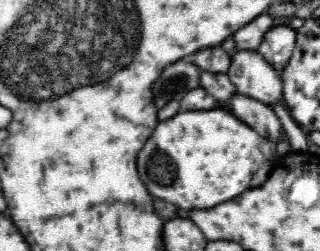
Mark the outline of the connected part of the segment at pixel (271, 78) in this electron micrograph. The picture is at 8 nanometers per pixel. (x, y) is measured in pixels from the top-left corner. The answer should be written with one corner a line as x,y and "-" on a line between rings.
258,51
235,53
227,75
239,93
268,106
283,103
280,71
269,65

